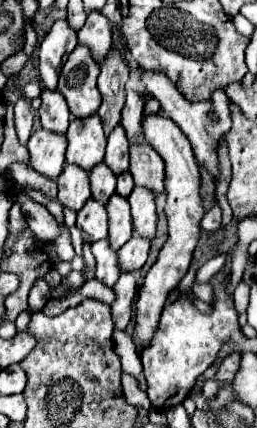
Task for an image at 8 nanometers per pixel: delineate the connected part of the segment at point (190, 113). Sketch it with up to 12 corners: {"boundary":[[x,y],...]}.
{"boundary":[[164,71],[140,81],[194,147],[198,163],[218,177],[216,143],[230,130],[223,90],[190,103]]}

